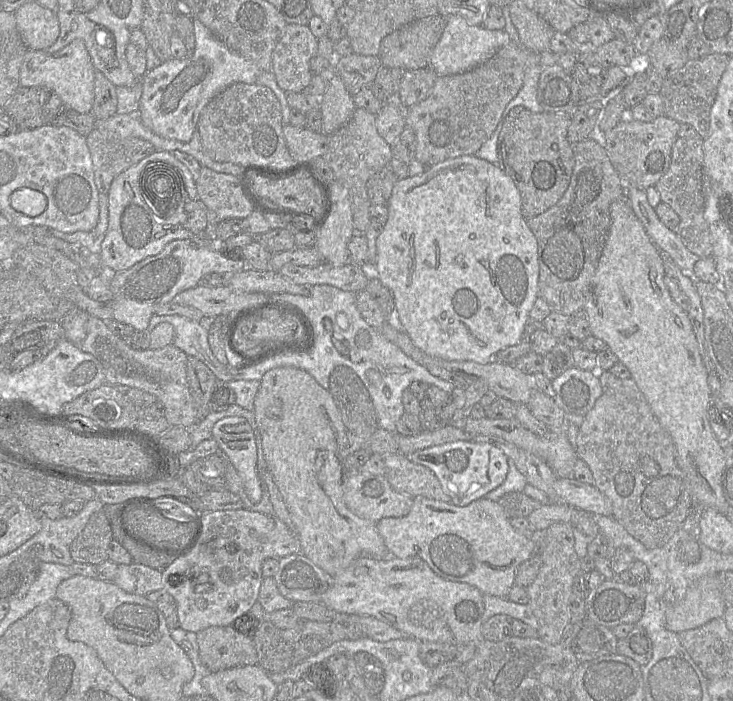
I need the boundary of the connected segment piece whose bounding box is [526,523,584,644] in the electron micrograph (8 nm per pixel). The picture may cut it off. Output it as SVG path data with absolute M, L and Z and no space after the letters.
M556 523L546 529L542 564L535 580L526 588L528 605L538 620L538 637L557 644L570 624L570 602L575 578L584 573L575 551L574 528L568 523Z

